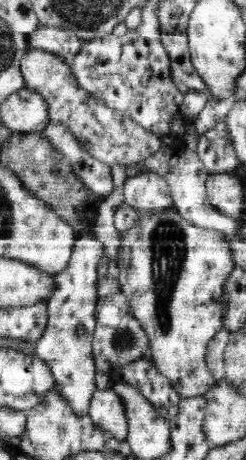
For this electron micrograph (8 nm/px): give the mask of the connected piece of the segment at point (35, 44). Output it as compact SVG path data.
M40 26L26 37L29 49L40 49L58 55L66 64L72 65L74 56L82 49L84 41L72 31Z

